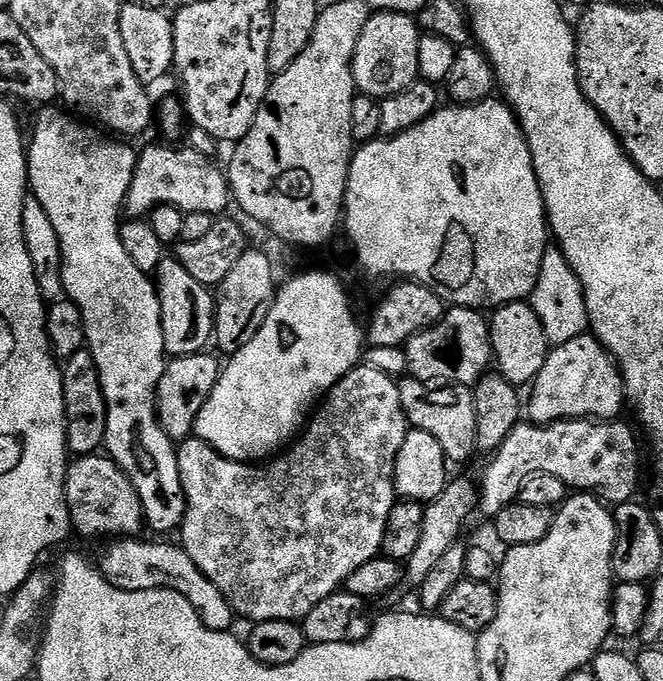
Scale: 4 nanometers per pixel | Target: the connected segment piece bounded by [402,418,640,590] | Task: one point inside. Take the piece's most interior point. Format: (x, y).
(603, 458)

